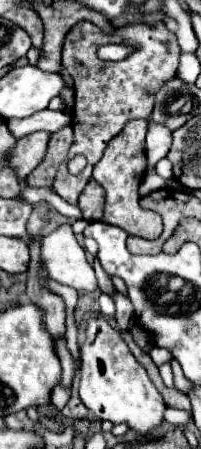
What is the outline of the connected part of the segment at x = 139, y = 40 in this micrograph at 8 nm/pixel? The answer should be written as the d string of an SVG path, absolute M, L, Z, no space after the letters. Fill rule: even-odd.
M81 21L67 35L63 45L63 65L71 73L74 85L73 133L74 141L69 155L85 155L87 167L79 175L71 175L67 163L63 163L57 171L53 189L65 201L77 205L79 195L91 179L91 169L101 159L107 143L121 133L127 121L131 119L147 119L153 113L155 93L161 89L167 79L177 75L179 65L179 43L177 35L165 27L163 21L155 25L147 23L131 23L121 27L117 33L107 35L99 27L89 21ZM107 43L129 45L135 51L123 61L101 61L97 57L97 49Z

